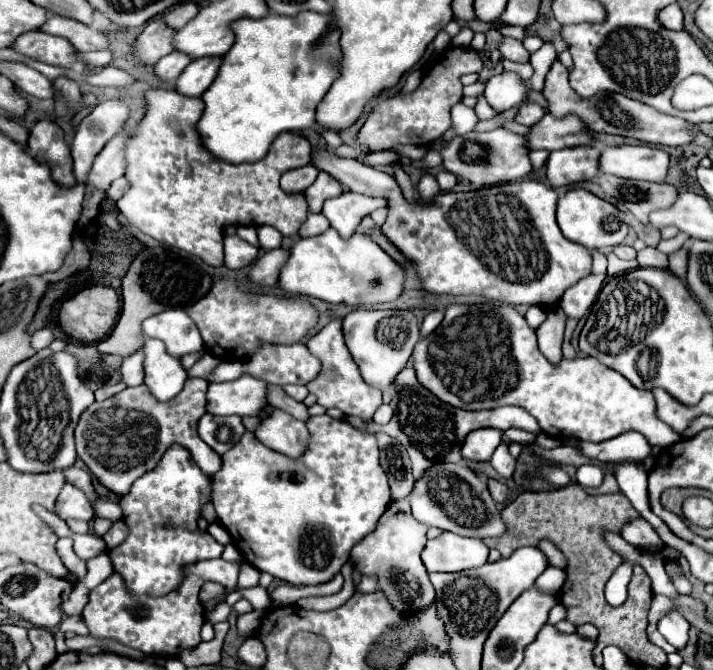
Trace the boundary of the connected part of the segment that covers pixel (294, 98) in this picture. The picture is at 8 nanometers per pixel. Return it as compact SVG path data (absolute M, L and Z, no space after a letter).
M303 11L295 17L281 17L281 15L267 15L263 19L241 19L233 23L235 31L235 45L229 53L223 55L223 65L219 69L217 79L213 85L201 95L205 101L203 117L197 125L203 145L215 157L221 157L229 163L255 163L265 157L271 141L281 131L305 131L313 129L325 137L331 149L341 145L341 137L335 131L321 129L315 121L315 111L319 101L331 89L333 81L339 71L341 59L341 45L339 45L339 29L333 27L331 15Z

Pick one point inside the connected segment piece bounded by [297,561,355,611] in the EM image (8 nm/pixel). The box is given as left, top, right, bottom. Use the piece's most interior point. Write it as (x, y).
(314, 603)

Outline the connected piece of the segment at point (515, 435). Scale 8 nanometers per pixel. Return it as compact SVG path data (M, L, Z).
M511 428L504 432L504 435L511 441L511 442L517 442L521 444L531 444L537 437L537 435L533 435L532 433Z

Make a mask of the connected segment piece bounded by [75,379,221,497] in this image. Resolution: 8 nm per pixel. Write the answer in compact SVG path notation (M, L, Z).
M187 379L183 391L167 403L157 401L149 393L147 385L127 387L101 403L95 401L89 409L85 409L85 413L81 413L75 427L77 455L85 461L99 483L119 497L129 493L133 481L145 471L151 471L173 443L185 447L199 469L207 477L213 477L221 469L221 455L217 455L197 435L197 423L207 413L207 387L207 379Z

